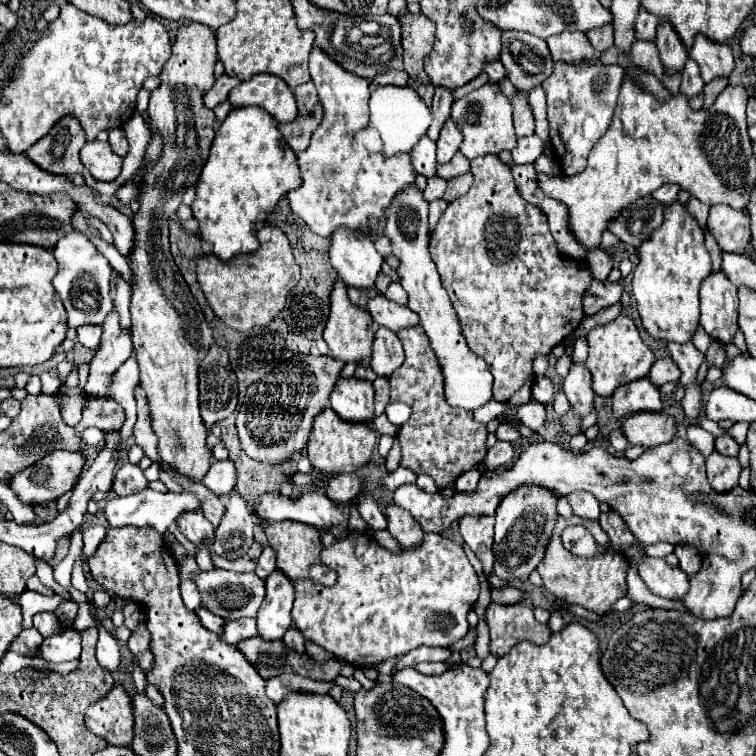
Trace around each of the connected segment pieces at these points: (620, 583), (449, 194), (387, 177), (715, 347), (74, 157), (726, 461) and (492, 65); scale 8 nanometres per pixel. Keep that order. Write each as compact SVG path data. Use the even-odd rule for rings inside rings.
M573 515L571 519L563 519L563 517L557 519L551 543L549 543L547 553L545 553L543 561L539 563L537 571L543 577L543 587L549 593L553 593L555 597L561 597L565 603L581 605L581 607L585 607L585 609L589 609L597 615L607 615L607 613L611 613L613 603L627 595L627 581L625 581L627 567L629 567L627 557L623 553L617 553L611 547L609 537L603 533L599 521L589 521L589 519L581 519L581 517ZM567 525L583 525L595 537L595 541L599 545L605 545L605 555L603 557L593 557L593 559L583 559L583 557L571 555L561 543L561 533Z
M465 173L465 175L453 177L453 179L449 181L449 185L447 185L447 191L445 191L443 199L445 199L445 201L453 201L453 199L465 195L465 193L469 191L471 183L473 183L473 175L471 175L471 173Z
M317 45L311 49L309 69L325 117L315 129L309 147L297 153L303 183L299 189L287 193L289 207L311 227L313 233L325 239L329 239L339 225L355 231L369 231L373 235L381 233L383 209L407 183L415 181L417 173L411 167L411 159L407 153L387 157L383 151L371 151L363 141L355 139L359 129L355 131L353 127L353 115L367 115L369 79L345 71Z
M713 339L705 355L707 355L707 361L709 361L709 365L721 367L721 365L723 365L723 361L725 361L725 357L727 357L727 353L725 353L725 345Z
M65 115L63 119L59 119L53 129L43 137L39 139L39 143L35 143L31 149L27 149L27 157L33 159L33 163L37 163L39 167L43 167L45 171L53 171L55 175L75 175L75 173L83 173L85 175L85 181L87 185L91 185L93 189L97 189L101 195L115 195L115 191L119 189L119 183L116 179L111 182L103 182L95 179L90 175L89 171L83 167L81 159L79 159L79 151L81 147L85 145L85 131L83 127L79 125L79 119L75 115Z
M717 449L707 457L707 479L715 491L729 491L737 485L741 473L741 465L737 457L721 455Z
M495 59L495 61L487 61L485 65L483 65L483 71L489 75L489 79L491 81L501 81L503 77L505 77L505 67L503 67L503 63L499 61L499 59Z

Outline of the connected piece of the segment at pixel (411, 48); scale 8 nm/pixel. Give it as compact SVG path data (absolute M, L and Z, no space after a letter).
M409 11L399 17L401 29L403 29L403 61L405 61L405 71L409 77L421 83L429 83L429 77L423 71L423 59L429 55L433 47L433 35L435 35L435 25L423 15L411 15Z

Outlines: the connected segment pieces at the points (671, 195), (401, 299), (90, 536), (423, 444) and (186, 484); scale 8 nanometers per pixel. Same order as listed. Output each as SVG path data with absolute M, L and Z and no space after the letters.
M667 183L667 185L661 185L659 189L655 189L651 195L653 195L655 199L659 199L661 203L665 203L665 205L667 205L667 203L671 203L671 201L675 201L675 199L677 199L679 189L681 189L679 185L669 185L669 183Z
M392 282L387 293L385 293L385 297L389 297L391 301L397 301L397 303L407 303L407 292L400 283Z
M93 525L93 527L87 527L87 529L83 531L83 543L85 543L85 545L83 545L83 555L77 559L79 563L83 563L89 555L95 553L95 549L97 549L99 543L103 541L105 533L107 533L107 529L101 527L101 525Z
M405 327L399 333L399 339L405 347L405 361L389 377L391 395L389 401L407 403L413 413L409 421L399 427L397 439L401 443L401 465L413 473L429 473L439 489L445 489L455 483L455 479L471 469L477 469L487 455L487 425L473 419L473 412L449 407L443 397L443 373L433 353L425 331L415 327Z
M161 461L159 465L161 465L161 469L163 469L165 473L171 475L173 481L177 481L183 489L187 489L187 491L191 491L191 493L195 493L195 495L199 497L203 515L217 527L217 525L219 525L219 519L221 519L221 515L223 515L223 503L221 503L221 499L219 499L215 493L211 493L203 483L191 481L189 477L185 477L183 473L179 473L175 467L171 467L169 463L163 463L163 461Z

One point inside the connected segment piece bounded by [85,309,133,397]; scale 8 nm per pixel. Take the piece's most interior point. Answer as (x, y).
(115, 348)

